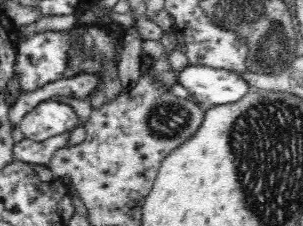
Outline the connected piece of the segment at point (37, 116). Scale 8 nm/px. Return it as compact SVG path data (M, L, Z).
M45 104L28 112L19 128L27 139L41 142L72 131L78 122L78 116L71 106Z

